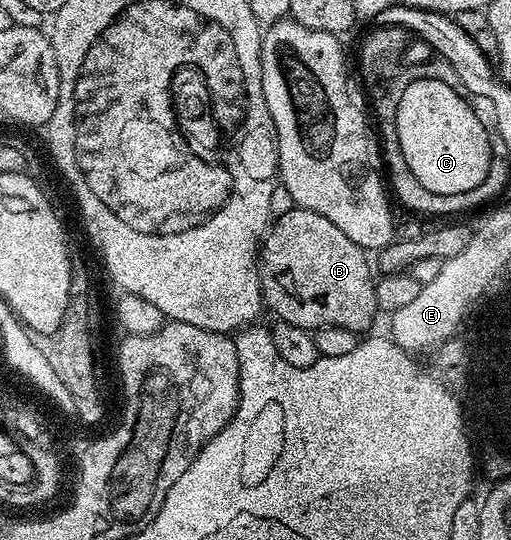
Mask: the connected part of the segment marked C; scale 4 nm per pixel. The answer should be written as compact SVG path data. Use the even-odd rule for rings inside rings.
M435 75L419 77L402 91L396 116L398 143L410 171L414 171L414 179L418 179L426 191L438 195L474 191L474 187L486 179L492 162L493 138L489 126L480 122L479 115L472 110L473 102L452 85L439 81Z

